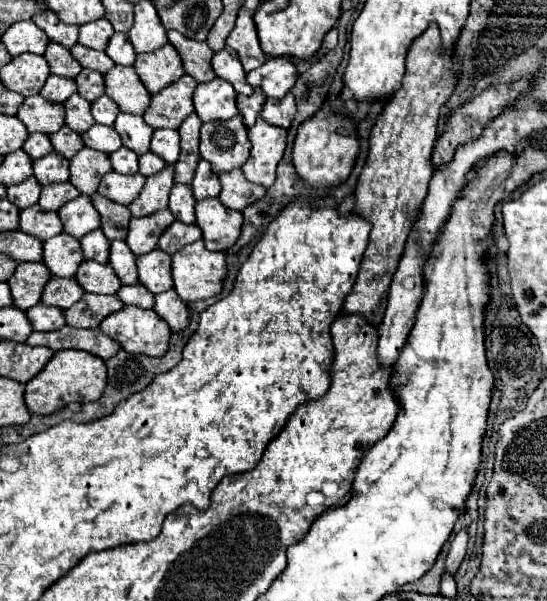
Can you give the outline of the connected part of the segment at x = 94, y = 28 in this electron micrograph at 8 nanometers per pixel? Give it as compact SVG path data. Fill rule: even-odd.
M100 18L100 20L94 20L94 22L88 22L88 24L80 26L78 42L82 46L94 48L94 50L104 50L112 34L114 34L112 24L106 18Z

